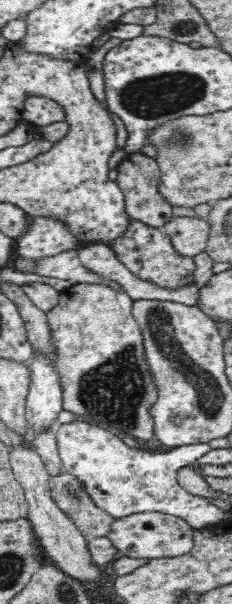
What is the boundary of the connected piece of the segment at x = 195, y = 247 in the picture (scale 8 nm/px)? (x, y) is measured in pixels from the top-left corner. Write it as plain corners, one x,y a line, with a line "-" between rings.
171,217
161,228
171,238
175,250
180,255
195,257
201,253
207,252
209,233
212,226
207,220
199,219
199,217

